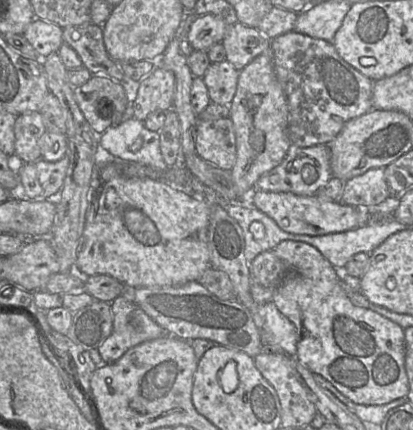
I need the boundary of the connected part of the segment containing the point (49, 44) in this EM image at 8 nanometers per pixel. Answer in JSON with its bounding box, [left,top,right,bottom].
[23,18,64,59]

